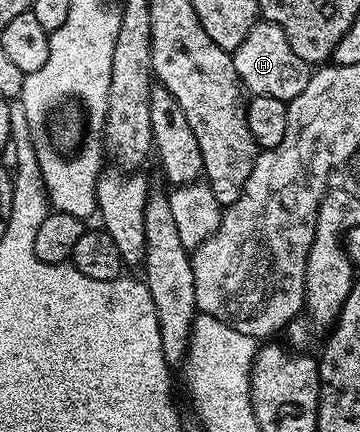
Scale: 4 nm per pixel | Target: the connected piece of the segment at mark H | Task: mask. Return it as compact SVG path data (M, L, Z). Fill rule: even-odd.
M260 20L256 23L249 35L245 35L241 47L233 50L231 58L239 81L248 94L281 99L288 103L297 95L301 95L301 91L305 91L313 72L312 66L301 60L293 51L293 47L289 47L285 31L272 21Z

